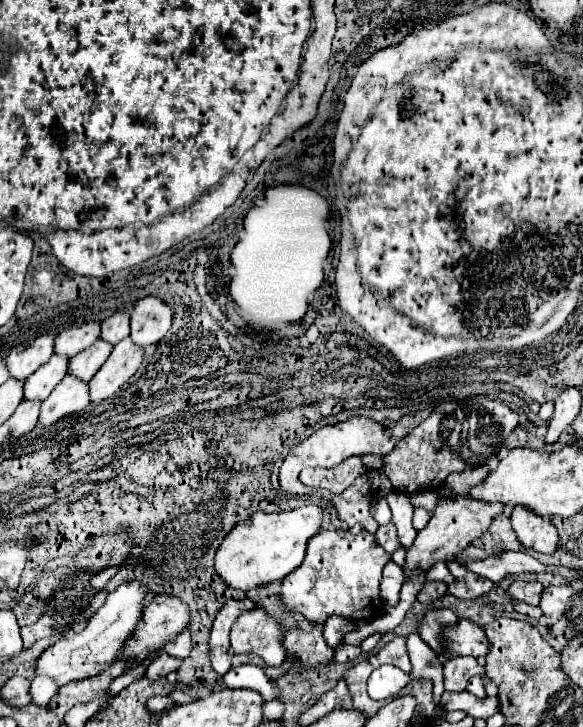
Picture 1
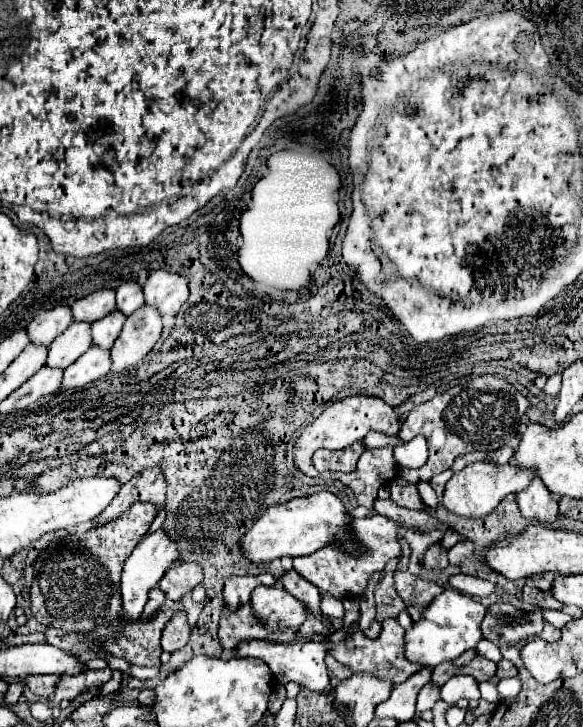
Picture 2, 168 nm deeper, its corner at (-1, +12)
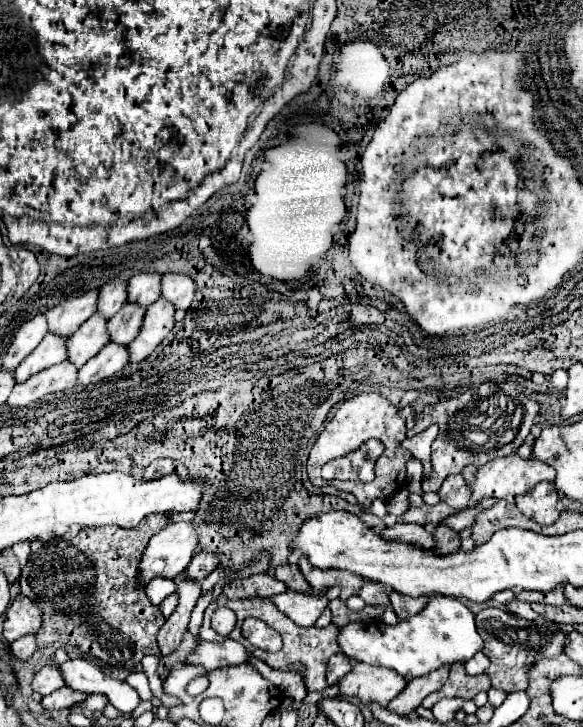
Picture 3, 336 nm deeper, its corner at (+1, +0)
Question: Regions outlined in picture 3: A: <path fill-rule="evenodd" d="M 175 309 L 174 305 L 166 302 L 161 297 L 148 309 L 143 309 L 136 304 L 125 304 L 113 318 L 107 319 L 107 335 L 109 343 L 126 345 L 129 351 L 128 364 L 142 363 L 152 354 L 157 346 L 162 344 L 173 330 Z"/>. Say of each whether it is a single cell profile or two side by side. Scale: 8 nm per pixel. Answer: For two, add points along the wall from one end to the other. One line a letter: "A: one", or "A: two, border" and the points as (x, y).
A: two, border (146, 309), (137, 333), (126, 345)

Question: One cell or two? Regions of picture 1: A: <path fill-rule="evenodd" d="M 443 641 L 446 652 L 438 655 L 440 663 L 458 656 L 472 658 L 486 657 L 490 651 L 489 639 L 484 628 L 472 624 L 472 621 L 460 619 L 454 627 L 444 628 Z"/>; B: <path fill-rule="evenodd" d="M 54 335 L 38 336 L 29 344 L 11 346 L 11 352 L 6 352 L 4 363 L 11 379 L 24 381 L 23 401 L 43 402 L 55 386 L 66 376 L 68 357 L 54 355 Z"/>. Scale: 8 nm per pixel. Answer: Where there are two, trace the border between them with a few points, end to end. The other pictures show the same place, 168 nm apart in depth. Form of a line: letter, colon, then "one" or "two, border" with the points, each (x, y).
A: one
B: two, border (54, 355), (38, 367), (23, 380)

